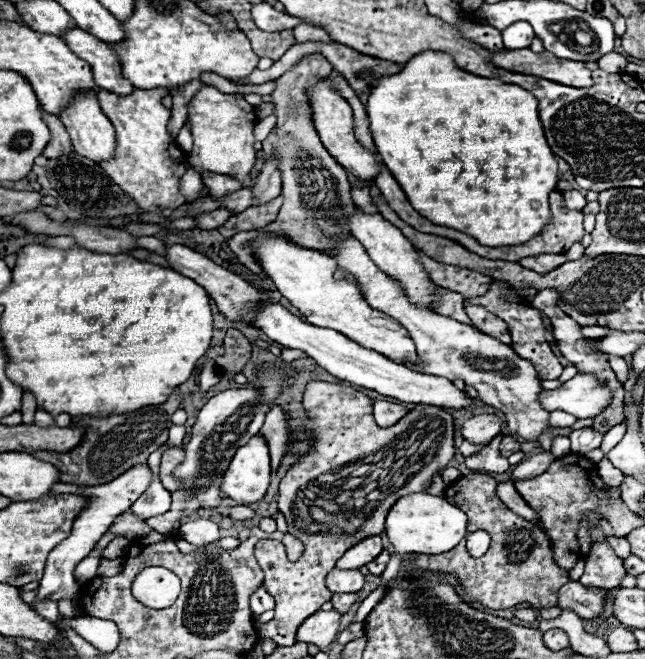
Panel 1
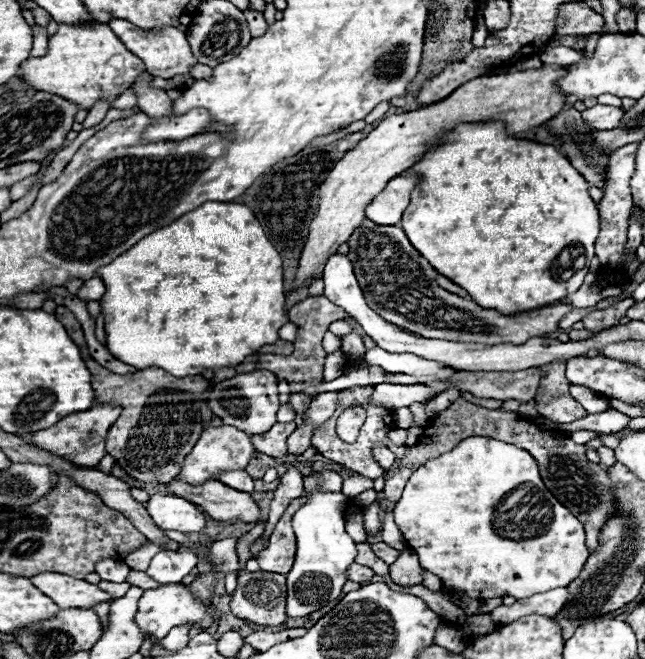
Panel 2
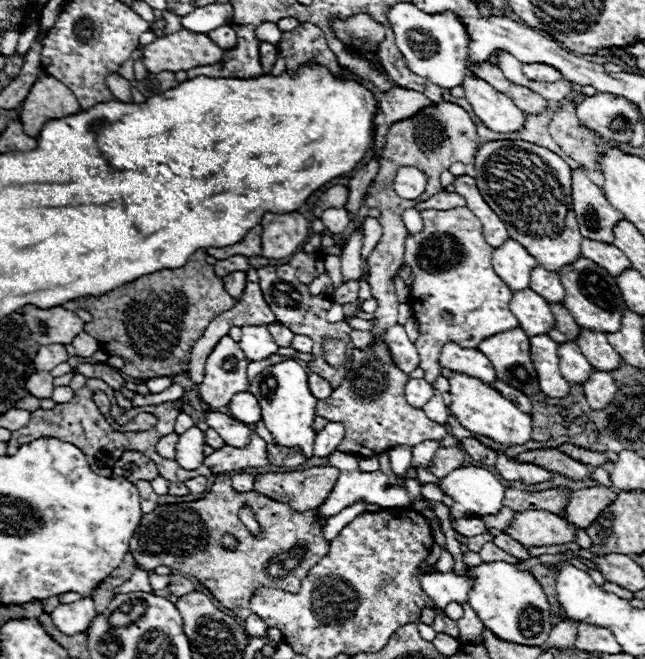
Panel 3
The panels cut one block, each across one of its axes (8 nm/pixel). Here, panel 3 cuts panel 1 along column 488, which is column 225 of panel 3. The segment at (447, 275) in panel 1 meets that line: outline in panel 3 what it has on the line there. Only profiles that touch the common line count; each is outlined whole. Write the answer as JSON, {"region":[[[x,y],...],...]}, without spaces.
{"region":[[[232,272],[230,276],[224,278],[224,288],[234,300],[240,300],[240,296],[244,294],[244,286],[246,286],[246,272]]]}

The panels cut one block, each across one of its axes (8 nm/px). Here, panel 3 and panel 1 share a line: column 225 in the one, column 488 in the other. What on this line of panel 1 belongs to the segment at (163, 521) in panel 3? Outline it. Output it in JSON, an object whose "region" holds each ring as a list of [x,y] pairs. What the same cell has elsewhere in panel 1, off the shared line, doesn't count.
{"region":[[[470,474],[448,484],[444,494],[444,498],[450,504],[466,512],[468,516],[466,534],[472,534],[476,530],[486,530],[490,534],[492,542],[484,556],[472,558],[466,550],[466,540],[462,540],[450,552],[432,556],[414,556],[414,564],[422,570],[452,574],[456,580],[460,580],[460,586],[464,586],[466,594],[474,598],[474,602],[480,602],[488,608],[500,610],[522,602],[528,602],[534,608],[556,606],[558,590],[570,580],[568,572],[556,566],[548,536],[536,524],[508,510],[502,504],[502,500],[498,500],[496,486],[498,482],[488,474]]]}

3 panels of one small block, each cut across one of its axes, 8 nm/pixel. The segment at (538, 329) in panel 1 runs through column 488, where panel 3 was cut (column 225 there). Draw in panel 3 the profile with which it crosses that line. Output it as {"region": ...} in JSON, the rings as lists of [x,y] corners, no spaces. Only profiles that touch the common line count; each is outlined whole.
{"region":[[[198,250],[188,258],[188,262],[178,270],[160,270],[148,276],[142,276],[130,284],[124,284],[104,296],[82,296],[76,300],[82,310],[88,310],[92,314],[92,322],[86,324],[84,332],[94,336],[100,344],[100,348],[108,356],[120,356],[126,366],[122,368],[124,374],[132,378],[148,380],[152,376],[160,374],[188,374],[188,352],[192,344],[204,334],[210,320],[214,320],[220,312],[226,312],[228,308],[234,308],[234,298],[228,296],[224,290],[222,278],[214,274],[212,264],[206,262],[204,250]]]}

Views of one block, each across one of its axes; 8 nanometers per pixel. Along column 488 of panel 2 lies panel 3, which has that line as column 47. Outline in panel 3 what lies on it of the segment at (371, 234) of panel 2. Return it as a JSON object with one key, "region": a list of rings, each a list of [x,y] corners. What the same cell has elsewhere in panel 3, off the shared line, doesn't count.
{"region":[[[36,306],[24,308],[24,320],[30,328],[32,340],[38,344],[70,344],[78,332],[84,330],[84,322],[76,312],[60,306],[42,310]]]}

